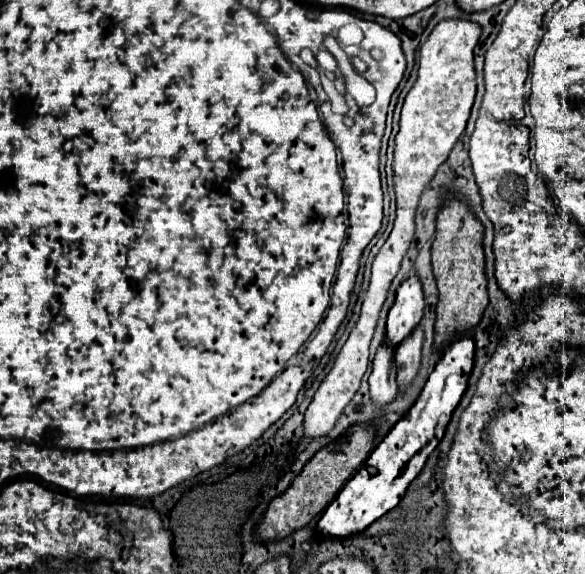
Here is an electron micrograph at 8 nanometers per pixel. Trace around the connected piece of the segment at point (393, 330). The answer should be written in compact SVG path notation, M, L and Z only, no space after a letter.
M417 276L407 278L395 296L395 304L389 310L387 318L387 332L385 332L385 344L389 344L391 350L395 350L405 338L411 336L413 328L419 326L419 320L423 316L423 290Z

